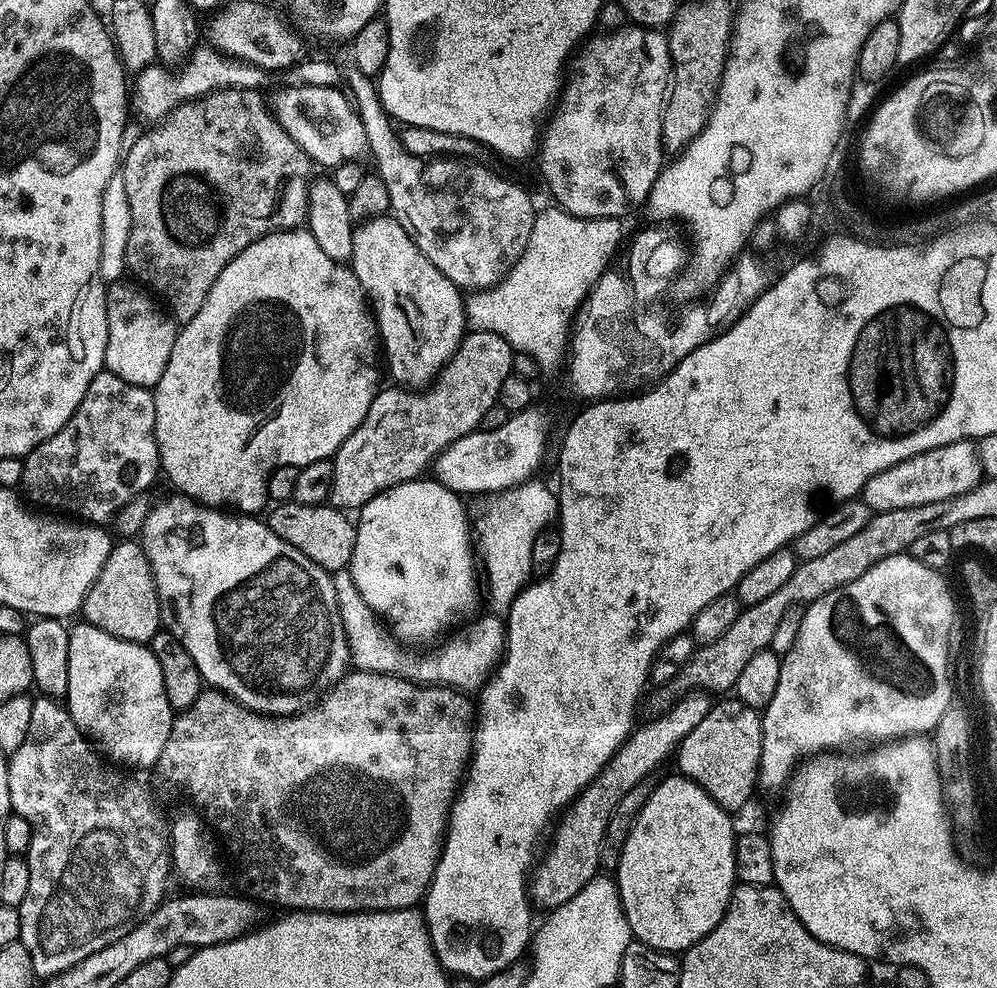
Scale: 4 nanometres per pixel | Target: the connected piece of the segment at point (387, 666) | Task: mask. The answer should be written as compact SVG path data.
M343 568L331 573L334 584L334 594L338 598L338 606L342 614L344 629L350 641L350 652L361 669L366 672L381 672L387 676L400 676L403 680L410 680L413 684L421 686L443 686L457 690L479 689L490 675L490 669L501 659L504 650L504 637L506 635L506 624L499 615L483 614L473 624L465 626L461 632L456 632L445 644L437 646L433 652L424 652L419 656L416 652L407 652L401 641L390 631L389 625L362 598L358 586L354 586L354 578L348 568Z

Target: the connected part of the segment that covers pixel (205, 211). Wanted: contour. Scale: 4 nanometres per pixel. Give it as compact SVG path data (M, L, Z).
M228 88L199 99L197 102L184 103L177 110L171 112L167 118L161 120L156 127L153 127L151 129L153 132L138 137L132 145L129 143L123 153L122 171L126 182L126 202L130 202L130 218L132 219L130 238L126 242L124 263L127 271L133 272L141 280L139 283L145 289L153 288L153 290L148 290L155 293L162 304L162 299L164 299L163 307L167 309L171 319L177 325L183 326L186 322L190 322L190 318L194 318L194 314L198 314L198 310L202 310L202 304L206 302L210 288L214 286L214 282L218 282L218 276L222 274L222 270L226 270L228 263L239 252L246 250L255 240L271 235L272 232L299 229L308 219L309 189L314 180L312 159L304 153L302 146L298 146L298 142L294 142L294 138L290 138L290 134L286 134L275 111L269 105L268 108L264 105L264 100L260 95L259 91L250 89L240 91L236 88Z

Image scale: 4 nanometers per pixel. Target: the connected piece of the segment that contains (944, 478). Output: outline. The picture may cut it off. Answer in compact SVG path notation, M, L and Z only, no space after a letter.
M959 440L934 450L926 450L922 454L914 454L914 458L906 458L906 462L898 462L898 466L882 470L882 474L874 474L874 478L866 482L862 499L873 513L902 510L906 506L926 506L926 502L940 502L964 494L979 484L981 479L975 443Z

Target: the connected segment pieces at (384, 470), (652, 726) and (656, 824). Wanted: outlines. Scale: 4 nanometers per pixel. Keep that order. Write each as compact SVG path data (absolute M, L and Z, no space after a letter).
M472 330L429 390L420 393L385 387L377 391L358 430L331 457L333 484L327 503L341 510L358 510L379 492L423 477L427 464L429 467L450 445L480 428L486 410L499 401L502 382L513 375L513 351L498 334Z
M704 690L688 691L692 692L686 693L665 716L656 716L633 728L628 741L617 750L610 763L588 783L563 813L560 826L558 824L554 830L556 838L552 842L552 849L545 858L543 855L530 882L531 899L537 905L540 903L544 910L570 902L570 898L574 898L582 886L597 879L602 834L614 806L618 806L620 799L634 790L638 782L649 779L653 775L651 772L680 747L682 738L686 738L686 734L690 734L690 730L694 730L702 718L706 718L714 703L713 697Z
M673 774L653 787L650 798L646 798L642 810L632 823L614 873L624 917L639 943L659 952L683 954L690 946L706 938L706 934L710 934L718 922L722 922L732 889L738 883L734 870L737 833L732 832L732 820L733 817L716 805L714 798L710 798L702 786L686 776Z

